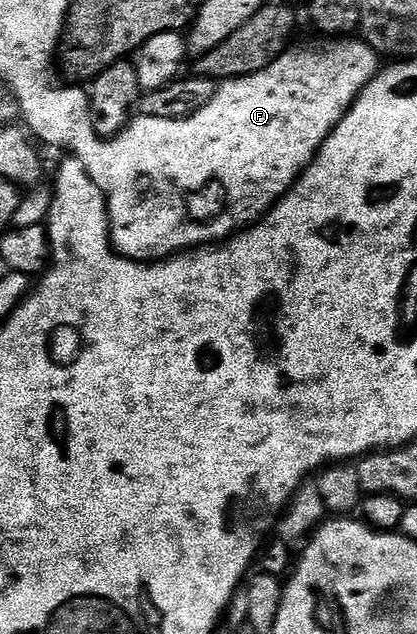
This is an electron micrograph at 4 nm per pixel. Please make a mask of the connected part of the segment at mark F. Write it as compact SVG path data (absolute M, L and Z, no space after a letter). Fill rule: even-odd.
M348 36L342 40L328 41L326 43L328 46L319 46L316 50L288 49L280 54L277 60L273 60L265 68L261 68L261 72L253 72L240 78L228 78L220 81L213 100L209 100L209 104L205 104L205 108L201 108L196 114L173 120L139 114L132 117L128 121L127 127L112 139L104 138L103 135L95 131L91 100L88 91L83 88L75 88L79 90L64 88L59 94L51 94L51 98L47 98L47 114L31 114L31 106L27 106L27 111L21 115L21 118L26 129L40 143L43 141L47 146L68 146L71 149L68 151L74 157L79 158L81 164L85 164L85 172L89 172L93 184L97 184L97 188L101 188L103 197L107 199L107 218L111 221L111 244L115 253L120 254L123 258L132 258L135 262L157 262L182 254L184 250L194 250L196 246L218 244L230 238L232 234L239 233L248 224L258 222L295 185L295 181L302 176L304 170L315 159L316 152L323 147L323 141L330 136L333 128L337 128L340 120L351 111L352 104L359 99L359 93L366 88L367 82L373 80L373 76L381 69L381 56L378 52L366 42L362 40L354 42L355 40L354 37Z

